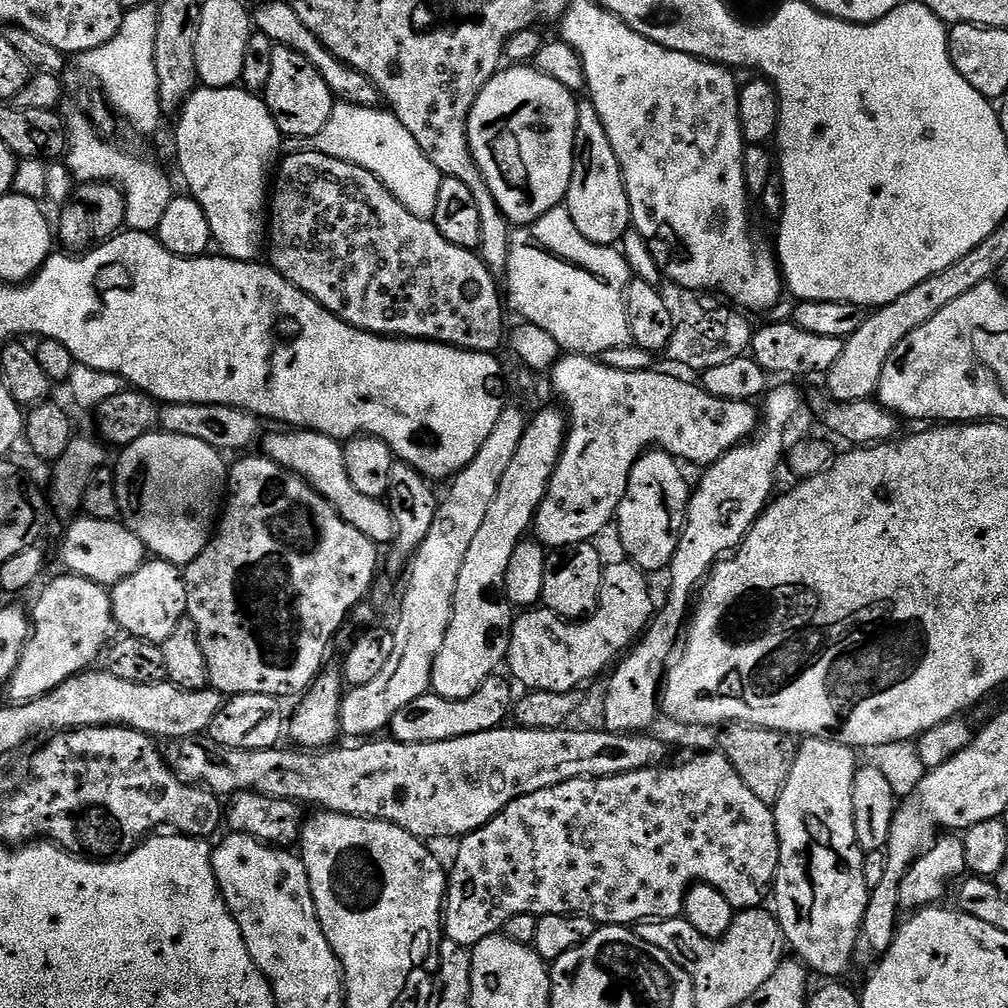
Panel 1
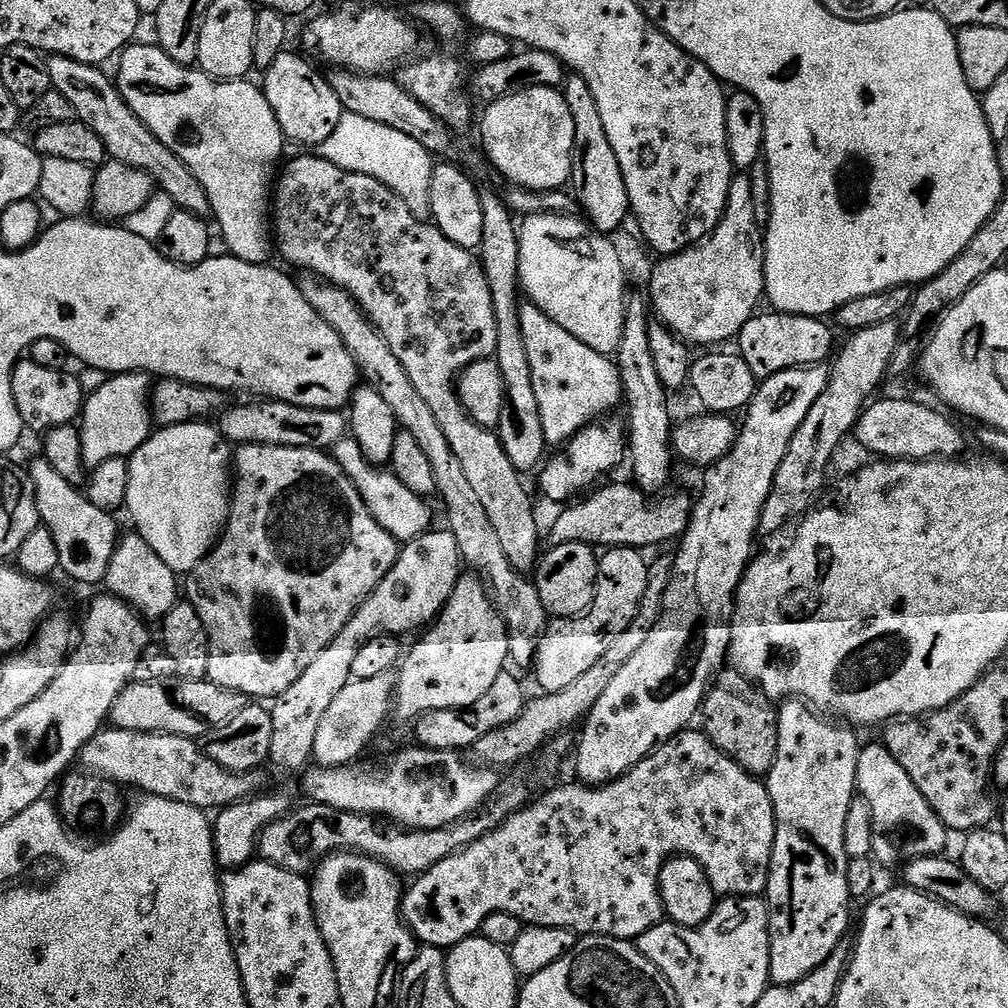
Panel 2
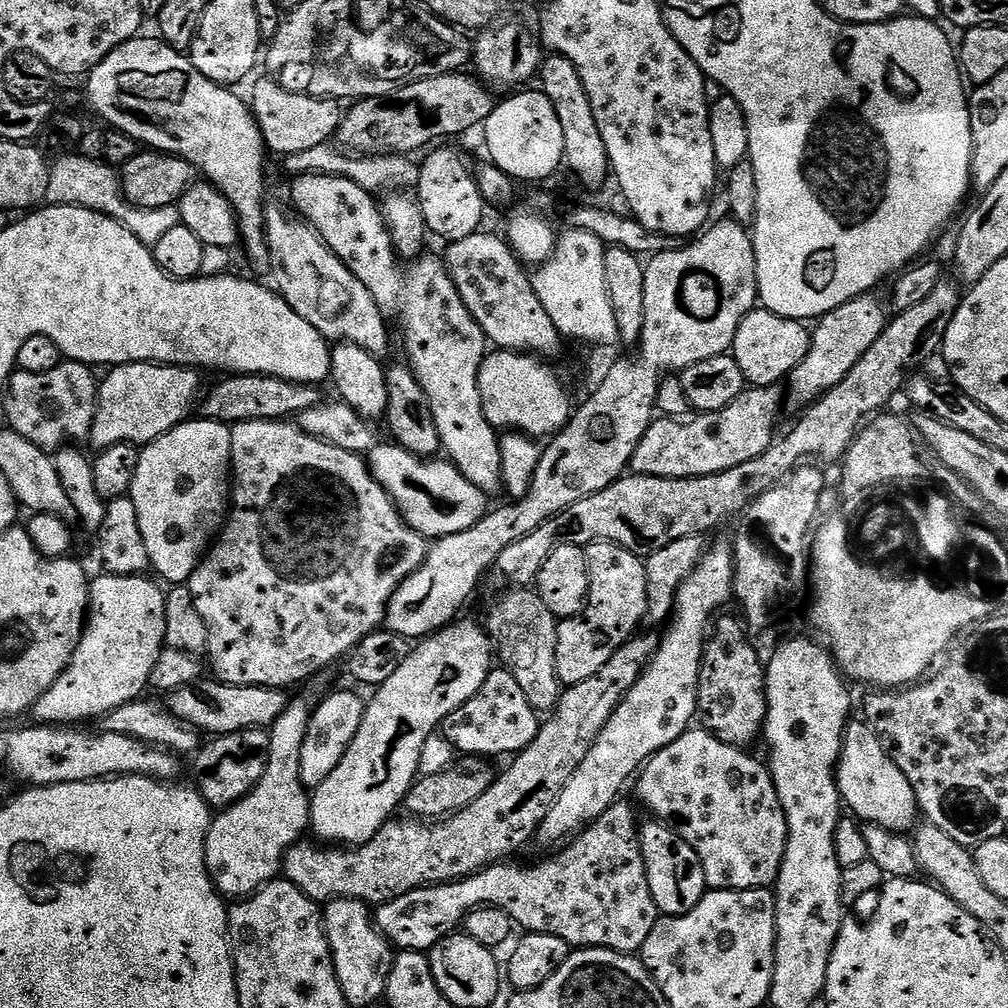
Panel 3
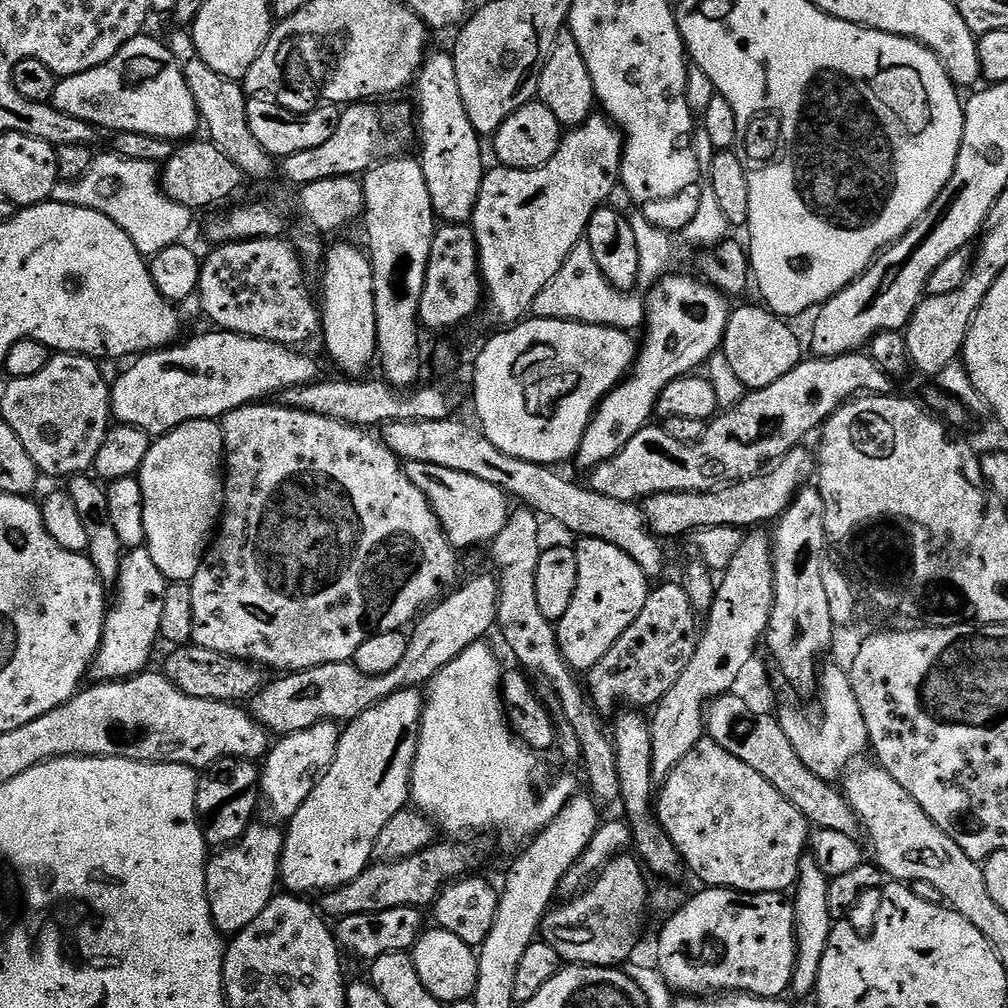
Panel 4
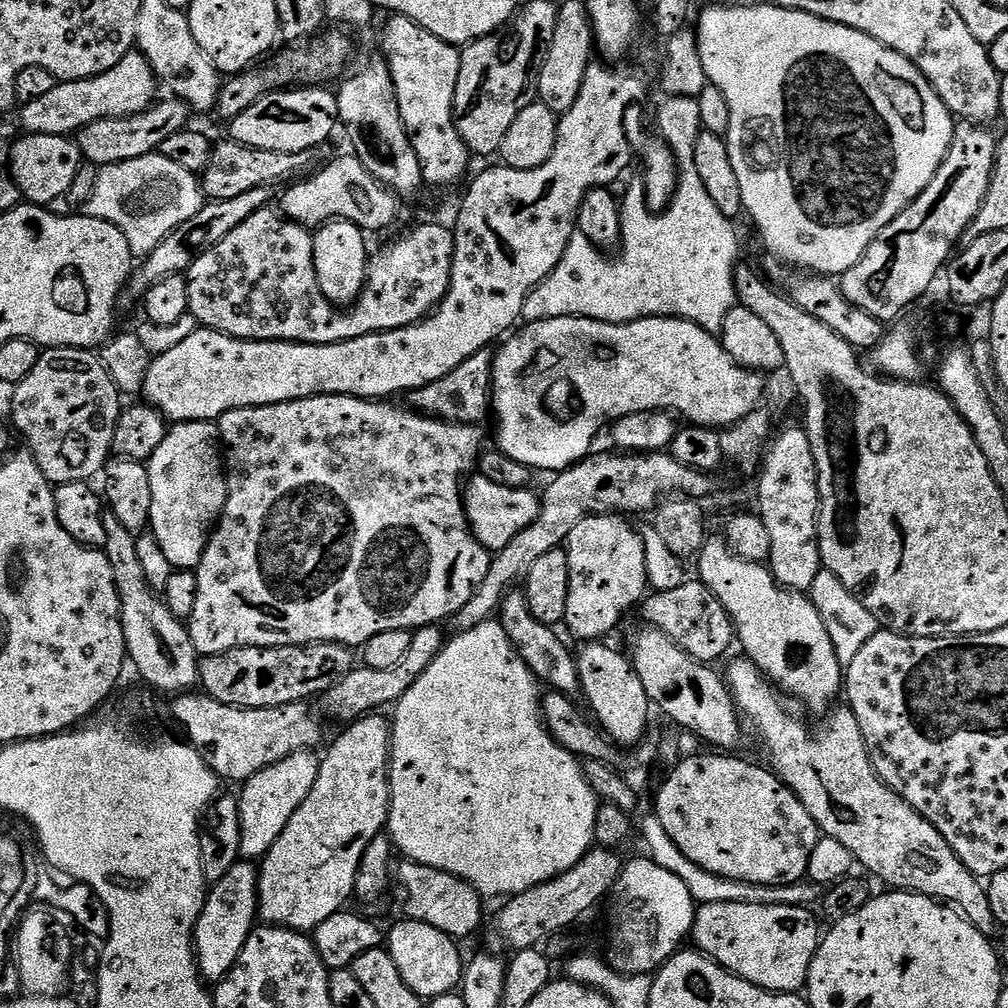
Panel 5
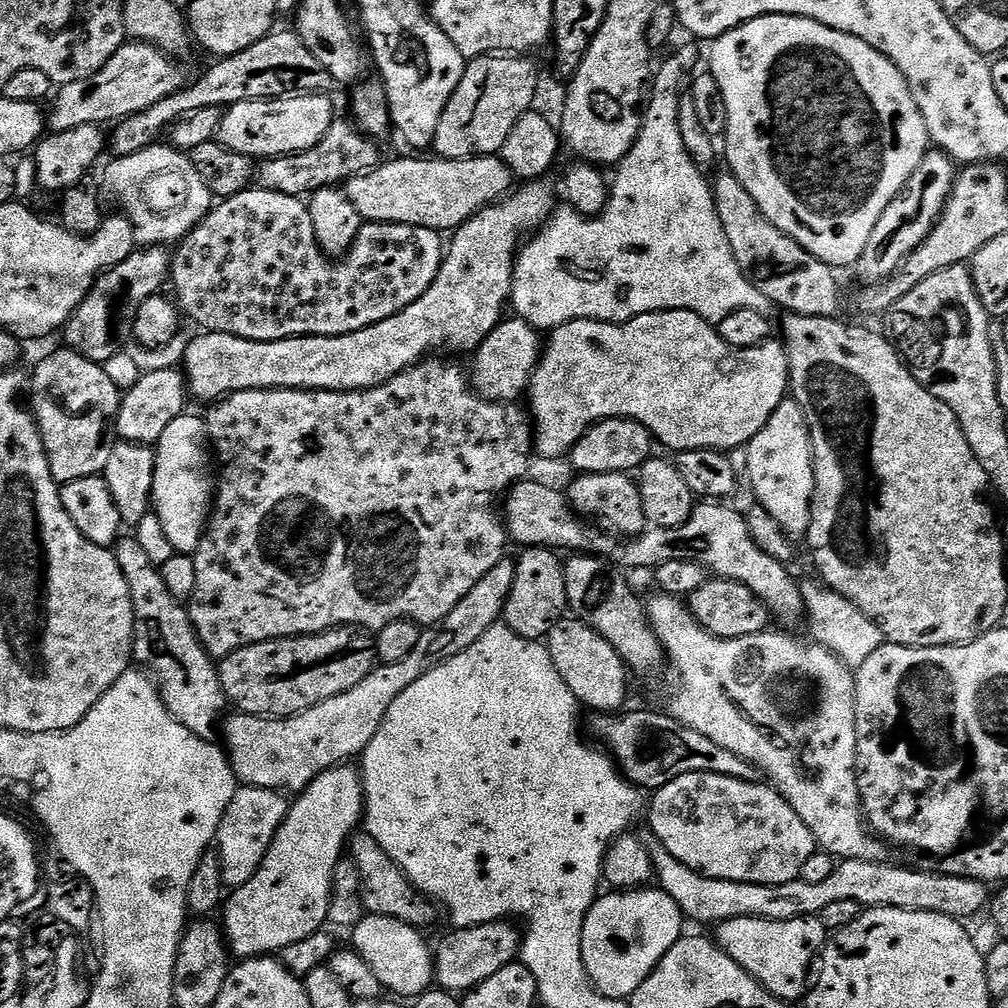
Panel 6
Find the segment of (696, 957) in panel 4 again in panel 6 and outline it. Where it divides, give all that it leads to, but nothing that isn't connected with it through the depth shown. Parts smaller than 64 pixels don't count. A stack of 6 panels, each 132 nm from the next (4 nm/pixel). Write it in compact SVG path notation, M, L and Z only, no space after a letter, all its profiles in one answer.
M815 915L770 921L760 917L730 918L715 925L714 939L725 954L734 958L772 996L789 1002L803 1001L810 988L808 971L813 971L826 943L824 923Z

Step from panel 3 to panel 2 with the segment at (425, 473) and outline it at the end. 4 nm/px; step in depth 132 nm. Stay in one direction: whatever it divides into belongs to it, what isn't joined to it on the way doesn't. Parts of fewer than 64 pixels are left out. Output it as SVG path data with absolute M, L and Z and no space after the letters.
M345 438L337 442L330 455L346 474L346 478L356 489L366 506L366 510L397 542L407 542L429 531L432 524L432 508L425 497L414 494L391 470L381 470L372 465L362 454L356 440Z

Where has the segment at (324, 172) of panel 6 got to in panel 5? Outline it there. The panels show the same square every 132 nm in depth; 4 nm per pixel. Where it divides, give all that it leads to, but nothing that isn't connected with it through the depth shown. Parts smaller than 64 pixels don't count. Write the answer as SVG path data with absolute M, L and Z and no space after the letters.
M225 138L221 144L217 143L213 147L210 162L204 167L202 173L204 195L208 200L238 198L238 194L246 194L246 190L276 186L279 180L289 179L288 181L291 181L293 178L307 173L313 166L319 165L321 163L320 154L315 148L305 152L258 150L254 146L246 146L234 139Z

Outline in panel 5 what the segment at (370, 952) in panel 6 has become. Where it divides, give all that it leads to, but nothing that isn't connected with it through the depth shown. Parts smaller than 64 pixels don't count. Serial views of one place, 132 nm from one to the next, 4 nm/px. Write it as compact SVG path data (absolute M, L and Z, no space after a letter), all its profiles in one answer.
M407 918L401 921L389 932L387 929L386 947L390 958L394 958L394 966L398 966L398 974L402 974L402 982L406 982L406 986L410 986L414 994L425 998L457 991L466 967L465 961L460 961L461 945L452 937L442 934L442 930L426 926L426 922Z

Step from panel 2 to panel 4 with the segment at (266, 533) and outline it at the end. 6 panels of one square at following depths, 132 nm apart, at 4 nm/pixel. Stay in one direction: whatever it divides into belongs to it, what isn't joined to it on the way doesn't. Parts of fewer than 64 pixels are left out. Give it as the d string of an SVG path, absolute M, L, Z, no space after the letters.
M253 402L244 405L242 408L235 408L233 412L228 412L222 417L219 421L219 426L224 431L224 468L226 469L224 511L218 525L218 531L205 551L204 561L198 566L198 574L194 574L194 578L190 582L192 585L192 597L194 598L194 634L192 635L191 643L206 646L206 650L214 650L218 654L226 654L239 660L249 661L257 666L263 666L265 669L277 668L277 673L280 674L301 672L307 668L317 668L323 664L346 664L351 661L353 654L358 650L358 646L362 646L362 642L366 642L366 638L370 638L379 632L399 632L407 629L425 609L435 604L438 598L443 597L457 583L456 571L460 568L459 562L456 561L456 556L458 556L457 549L453 548L452 543L446 538L446 534L442 530L442 526L438 522L430 502L422 494L422 490L418 490L418 486L414 486L414 482L410 482L405 465L400 457L393 454L377 437L375 440L371 431L355 428L352 424L343 424L330 418L322 418L313 412L286 408L279 402Z

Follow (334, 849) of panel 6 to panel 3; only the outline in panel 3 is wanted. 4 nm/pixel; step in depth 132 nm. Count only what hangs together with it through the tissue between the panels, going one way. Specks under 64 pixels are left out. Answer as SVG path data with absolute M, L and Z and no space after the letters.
M457 619L447 628L421 639L409 651L406 662L398 666L398 671L373 691L376 693L372 701L367 701L362 726L358 726L358 734L354 734L354 742L350 742L342 762L330 770L330 778L326 778L326 782L319 784L311 793L310 832L317 841L335 842L340 846L359 846L370 842L380 827L397 815L396 807L399 809L403 805L404 796L421 775L422 746L426 746L428 739L437 735L451 712L470 702L470 698L482 690L488 673L494 668L494 645L481 625L479 628L474 621L464 619Z

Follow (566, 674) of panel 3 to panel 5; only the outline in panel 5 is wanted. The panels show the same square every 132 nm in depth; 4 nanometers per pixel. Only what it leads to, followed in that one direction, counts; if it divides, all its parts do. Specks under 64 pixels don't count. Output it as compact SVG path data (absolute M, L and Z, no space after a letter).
M605 514L603 516L587 516L570 530L566 541L568 565L570 566L570 590L566 598L566 614L563 627L568 628L572 636L577 636L580 642L600 642L607 632L612 632L620 624L620 619L639 605L645 599L648 588L648 571L646 570L646 554L644 543L639 531L627 524L620 514Z

